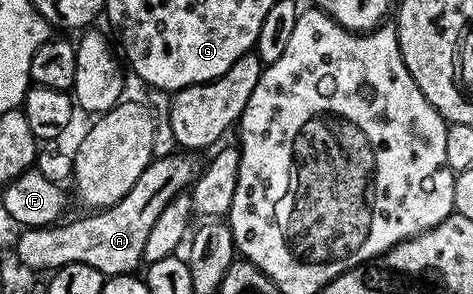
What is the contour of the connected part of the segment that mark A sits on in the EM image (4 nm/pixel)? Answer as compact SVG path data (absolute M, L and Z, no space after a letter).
M173 154L166 158L154 157L149 169L135 180L131 192L114 206L86 213L89 214L86 218L77 218L74 222L22 229L17 238L18 260L29 270L56 272L67 264L87 264L106 276L133 274L136 266L142 265L143 244L147 244L155 220L159 220L163 208L167 208L171 200L192 187L199 173L199 166L189 159L192 157L181 157L185 158L176 158Z

